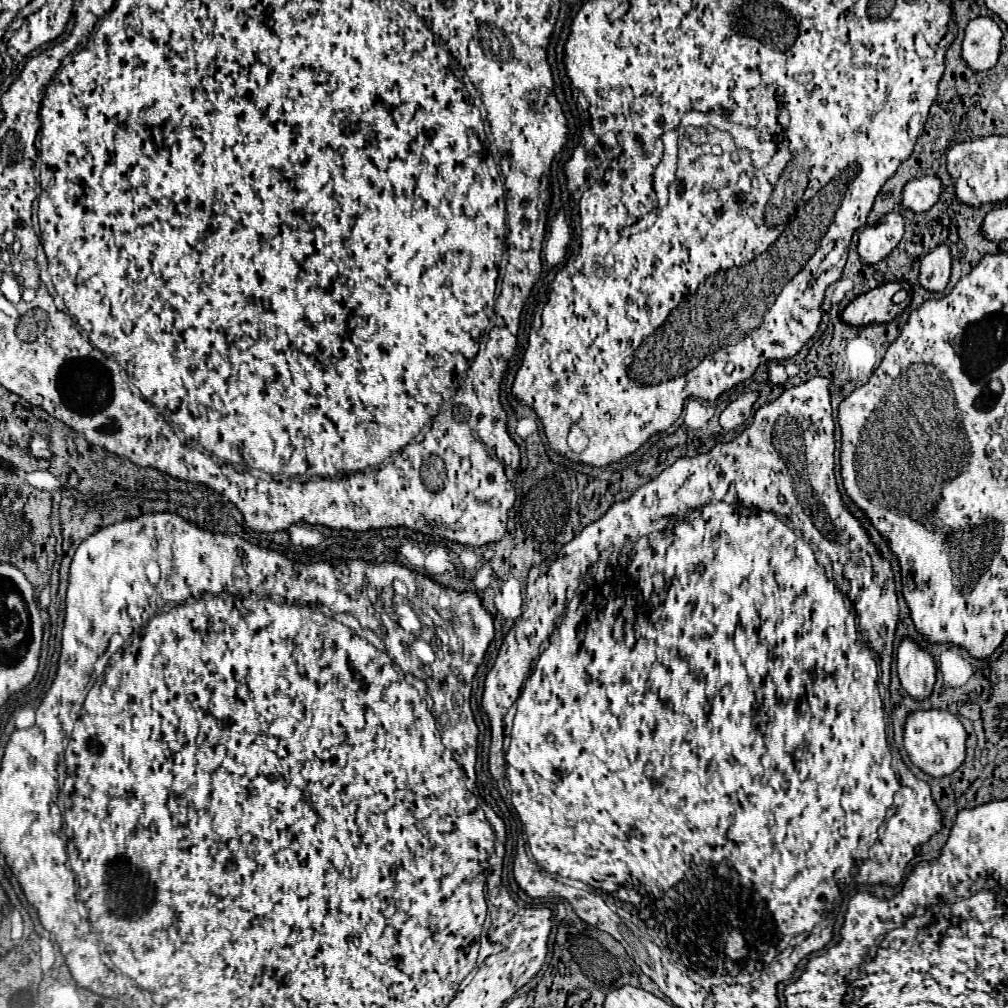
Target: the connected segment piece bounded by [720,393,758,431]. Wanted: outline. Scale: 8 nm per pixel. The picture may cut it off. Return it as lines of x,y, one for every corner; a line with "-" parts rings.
746,393
746,395
740,395
738,399
734,399
720,415
720,425
726,429
726,431
734,431
736,427
740,427
750,415
752,415
752,405
756,401
756,393

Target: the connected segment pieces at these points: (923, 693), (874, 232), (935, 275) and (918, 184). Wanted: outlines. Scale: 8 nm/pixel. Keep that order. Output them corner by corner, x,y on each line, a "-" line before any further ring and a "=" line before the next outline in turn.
904,639
898,647
896,667
902,687
912,699
924,701
932,695
936,683
936,663
912,639
=
898,211
884,215
878,223
864,227
858,239
858,253
864,263
882,261
904,237
904,217
=
948,245
934,247
920,263
920,285
928,291
944,291
950,279
952,257
=
926,175
922,179
914,179
906,183
902,191
902,203
906,209
912,209
914,213
928,211
936,201
940,199
944,191
942,181
936,175

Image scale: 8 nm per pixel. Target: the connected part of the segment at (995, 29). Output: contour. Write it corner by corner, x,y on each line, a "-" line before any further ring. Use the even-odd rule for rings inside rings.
976,17
968,23
962,41
962,59
974,71
992,69
1002,51
1002,29
992,17

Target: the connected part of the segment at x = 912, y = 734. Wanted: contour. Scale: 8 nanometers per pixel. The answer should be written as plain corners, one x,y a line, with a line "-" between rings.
914,711
904,727
904,747
910,761
930,777
944,777
954,773
966,759
966,731
960,719
948,711

